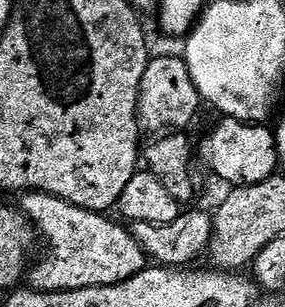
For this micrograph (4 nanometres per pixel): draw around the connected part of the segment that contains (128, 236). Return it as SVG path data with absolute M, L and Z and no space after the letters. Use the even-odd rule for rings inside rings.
M28 191L23 194L24 202L22 202L22 208L28 217L31 219L32 224L36 226L36 232L44 241L48 244L48 254L41 259L40 262L33 264L30 269L30 281L32 277L31 288L36 291L63 291L65 289L85 289L86 287L92 287L94 285L117 285L119 281L125 281L135 275L135 273L141 273L146 268L146 254L144 248L140 246L140 242L136 239L135 232L123 229L116 221L111 221L108 215L104 213L95 213L93 209L83 209L78 207L74 203L70 203L66 199L56 196L55 193L43 193L41 191Z

